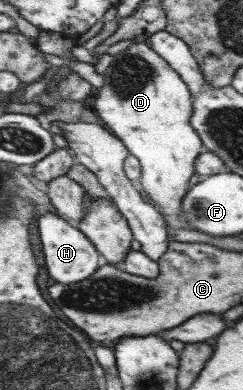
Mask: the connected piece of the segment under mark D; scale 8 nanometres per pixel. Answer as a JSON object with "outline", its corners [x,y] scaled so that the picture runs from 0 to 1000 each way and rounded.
{"outline":[[[601,95],[543,108],[519,128],[469,144],[469,156],[424,190],[428,218],[387,256],[387,282],[420,305],[424,323],[498,359],[531,395],[576,421],[572,472],[601,490],[667,554],[741,554],[741,523],[782,490],[782,459],[798,451],[802,413],[840,385],[831,356],[786,323],[794,297],[794,254],[749,197],[609,115]]]}

